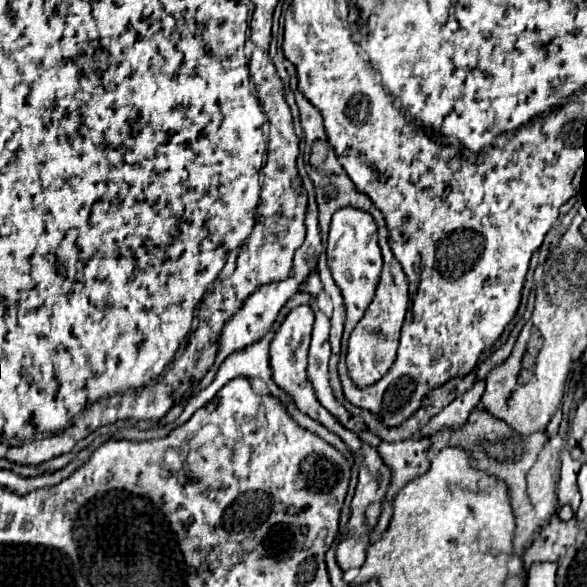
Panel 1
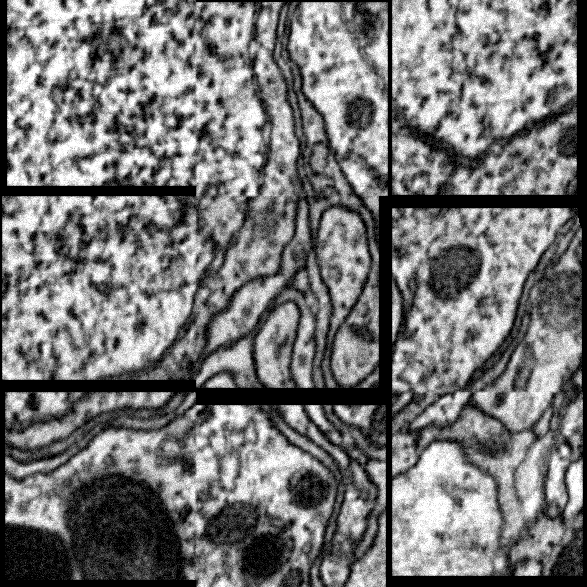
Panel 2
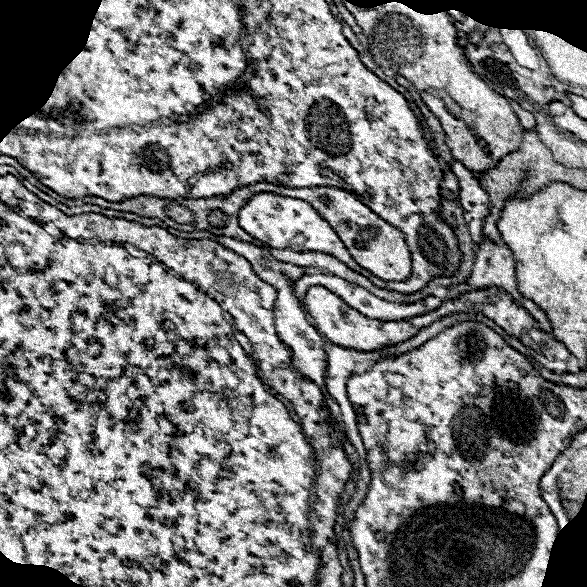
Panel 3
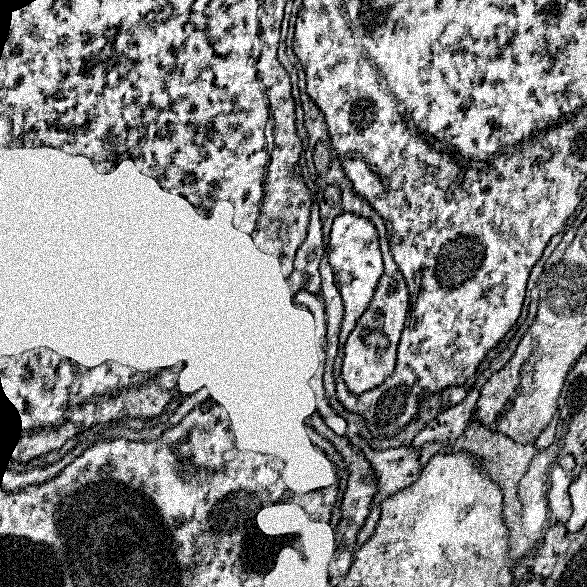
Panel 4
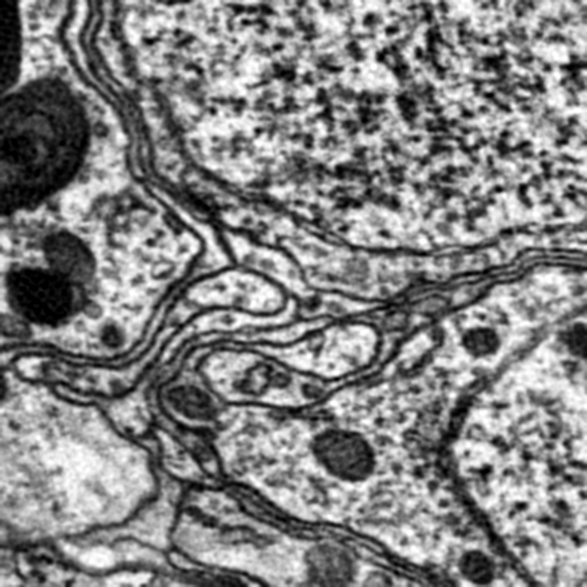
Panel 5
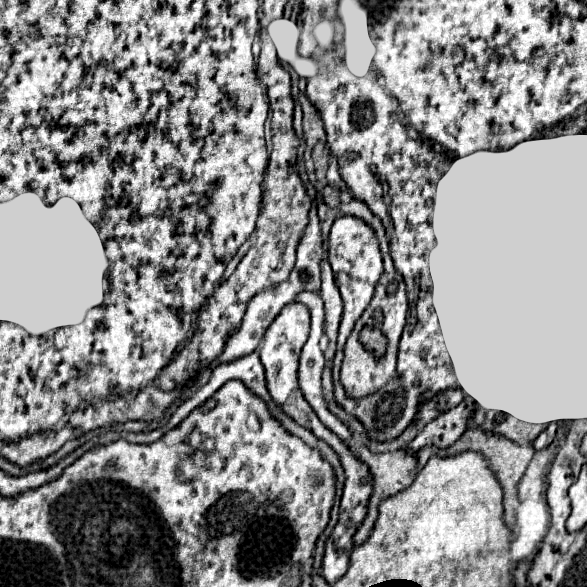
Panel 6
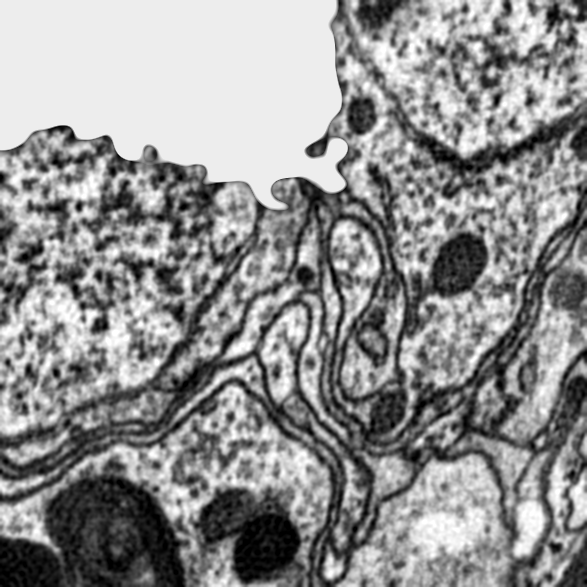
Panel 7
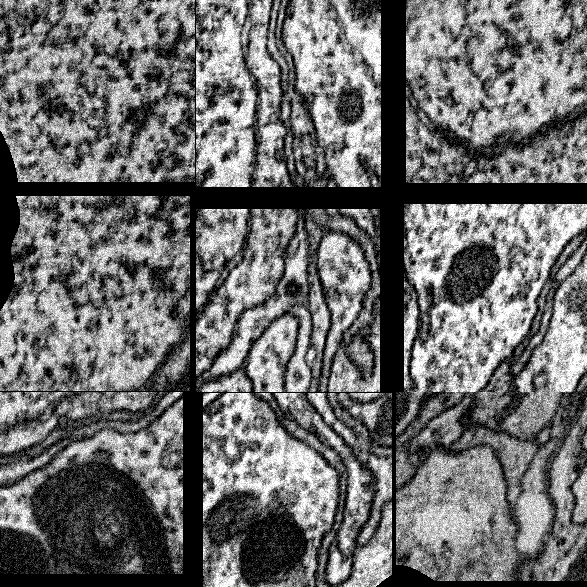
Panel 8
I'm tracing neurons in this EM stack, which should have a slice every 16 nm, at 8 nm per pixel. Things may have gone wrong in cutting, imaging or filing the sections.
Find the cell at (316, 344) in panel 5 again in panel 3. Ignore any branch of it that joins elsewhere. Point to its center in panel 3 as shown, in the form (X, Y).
(286, 222)

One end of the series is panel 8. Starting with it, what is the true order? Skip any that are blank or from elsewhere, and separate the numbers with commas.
8, 7, 6, 5, 4, 3, 2, 1

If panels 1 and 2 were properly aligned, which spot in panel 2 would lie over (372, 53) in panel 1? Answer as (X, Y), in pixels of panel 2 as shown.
(377, 58)

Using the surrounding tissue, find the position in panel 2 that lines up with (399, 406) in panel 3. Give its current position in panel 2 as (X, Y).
(226, 449)

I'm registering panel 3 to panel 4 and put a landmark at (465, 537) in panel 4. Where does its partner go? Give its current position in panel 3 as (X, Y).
(585, 232)

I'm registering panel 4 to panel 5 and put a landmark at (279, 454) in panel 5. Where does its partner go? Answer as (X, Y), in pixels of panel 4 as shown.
(451, 326)

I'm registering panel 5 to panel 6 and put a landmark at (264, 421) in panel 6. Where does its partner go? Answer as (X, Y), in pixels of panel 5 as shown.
(163, 279)

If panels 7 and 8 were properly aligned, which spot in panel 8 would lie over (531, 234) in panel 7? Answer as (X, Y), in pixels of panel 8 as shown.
(543, 242)

